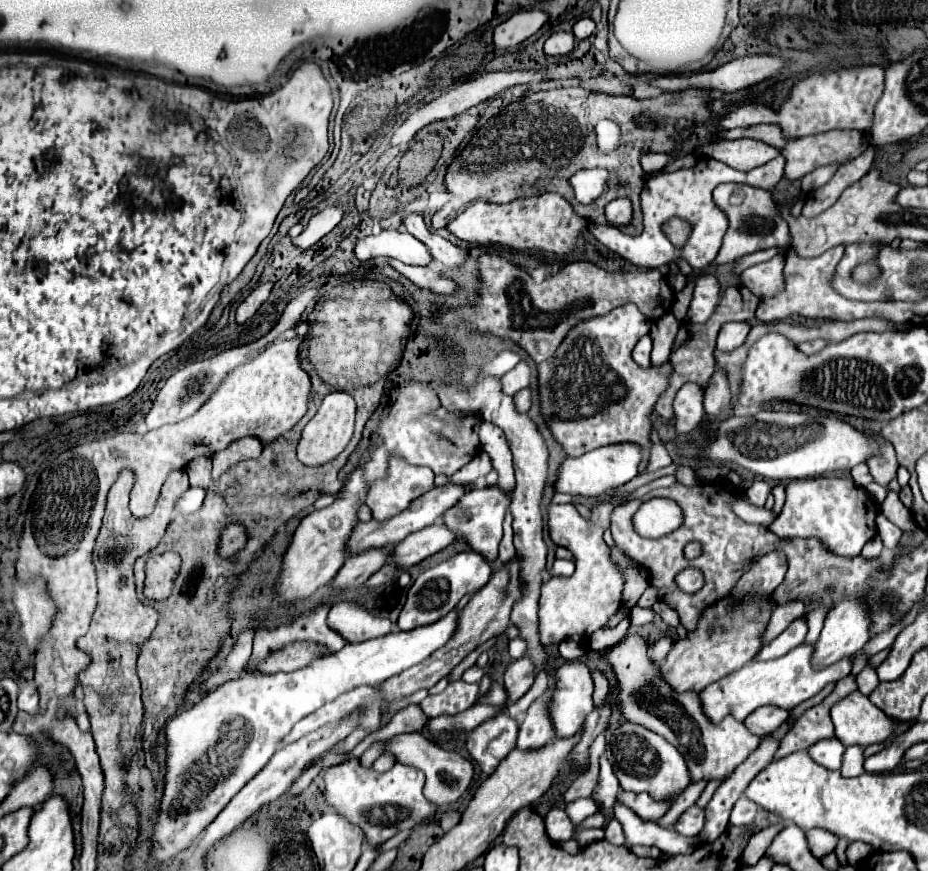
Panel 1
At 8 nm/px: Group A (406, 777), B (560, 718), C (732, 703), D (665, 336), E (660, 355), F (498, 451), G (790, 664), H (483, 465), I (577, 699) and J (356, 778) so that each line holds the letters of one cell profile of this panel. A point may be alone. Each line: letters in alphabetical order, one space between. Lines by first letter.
A J
B I
C G
D E
F
H

